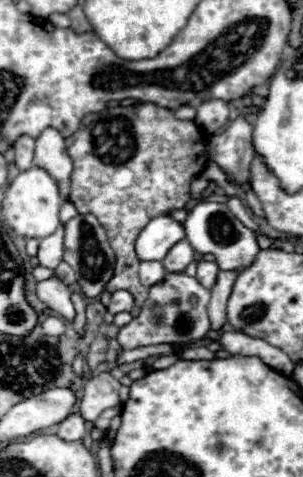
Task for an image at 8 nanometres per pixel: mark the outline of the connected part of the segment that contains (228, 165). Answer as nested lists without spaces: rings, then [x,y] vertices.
[[[237,116],[225,132],[209,138],[209,158],[229,176],[233,184],[249,182],[249,168],[255,156],[251,132],[253,126],[247,116]]]

